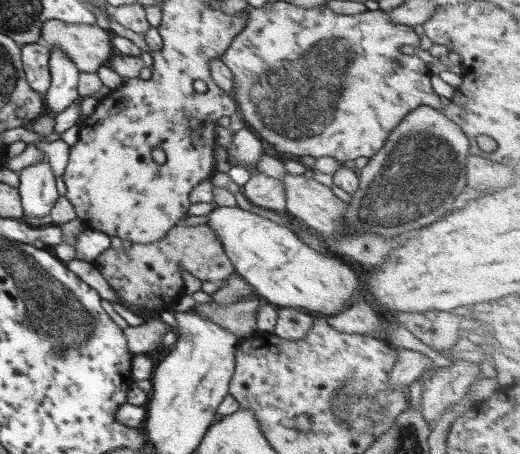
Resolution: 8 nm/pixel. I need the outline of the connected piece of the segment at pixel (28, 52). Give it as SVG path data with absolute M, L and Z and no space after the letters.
M41 41L21 46L21 59L26 80L37 93L44 94L51 83L50 46Z

